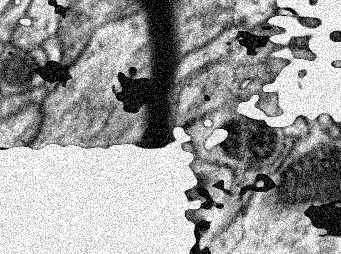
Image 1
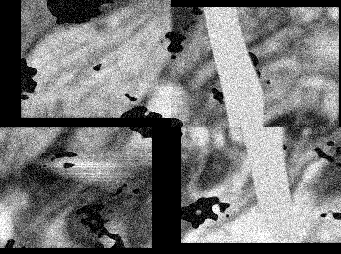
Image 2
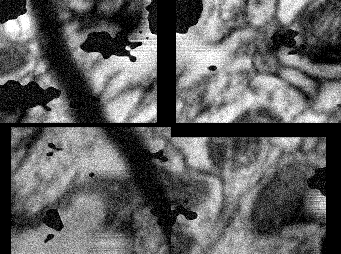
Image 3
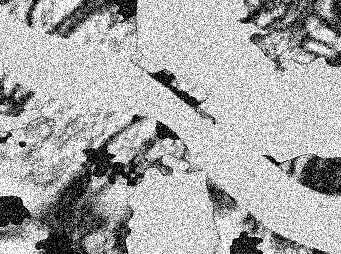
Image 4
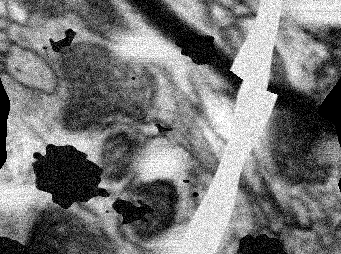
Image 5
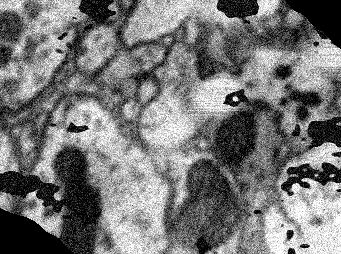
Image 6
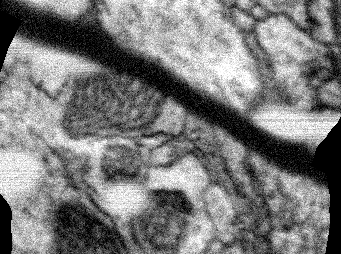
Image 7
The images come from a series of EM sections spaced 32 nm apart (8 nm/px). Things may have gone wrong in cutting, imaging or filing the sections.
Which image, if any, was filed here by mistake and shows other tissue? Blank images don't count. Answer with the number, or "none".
6

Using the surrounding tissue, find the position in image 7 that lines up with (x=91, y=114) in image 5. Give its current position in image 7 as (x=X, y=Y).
(x=87, y=124)

